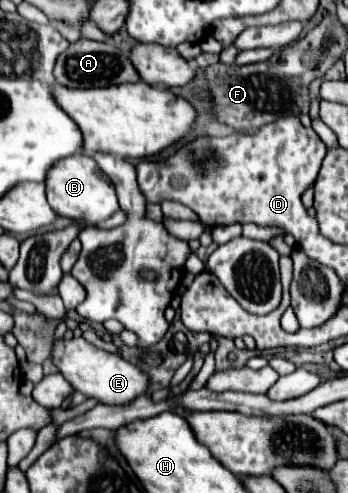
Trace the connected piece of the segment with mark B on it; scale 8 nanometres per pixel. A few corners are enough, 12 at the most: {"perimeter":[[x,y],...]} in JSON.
{"perimeter":[[91,156],[65,158],[47,178],[57,214],[97,226],[119,210]]}

